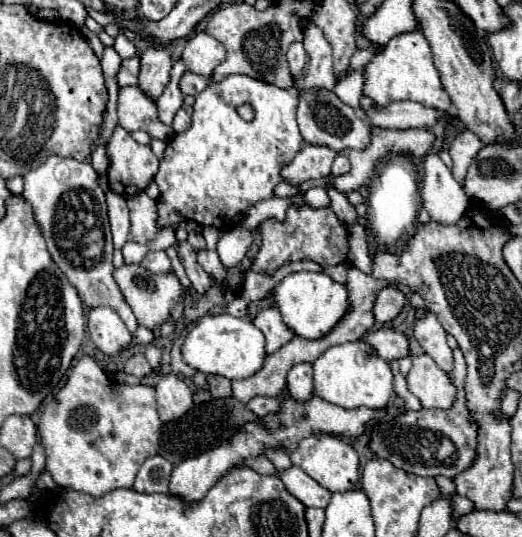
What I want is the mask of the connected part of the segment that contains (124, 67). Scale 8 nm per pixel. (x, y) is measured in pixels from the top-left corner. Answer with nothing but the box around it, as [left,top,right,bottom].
[115,56,139,88]

